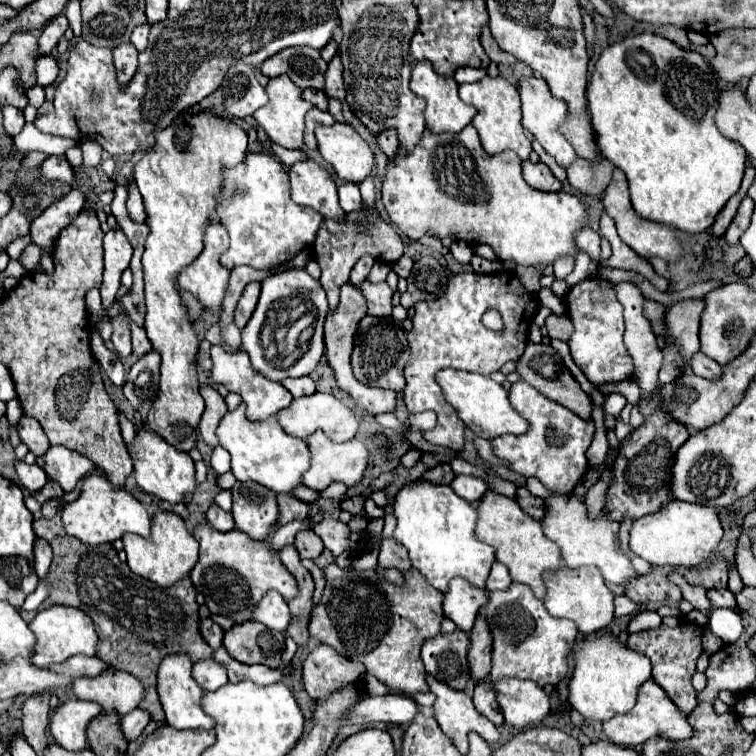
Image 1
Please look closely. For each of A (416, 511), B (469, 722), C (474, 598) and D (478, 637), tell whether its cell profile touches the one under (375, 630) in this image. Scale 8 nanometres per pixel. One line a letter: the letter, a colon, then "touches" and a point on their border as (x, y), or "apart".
A: touches (427, 580)
B: touches (427, 683)
C: touches (442, 605)
D: apart

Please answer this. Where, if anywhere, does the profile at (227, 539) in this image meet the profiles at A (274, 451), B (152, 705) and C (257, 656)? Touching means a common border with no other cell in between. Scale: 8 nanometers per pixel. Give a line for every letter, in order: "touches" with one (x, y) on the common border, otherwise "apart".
A: apart
B: touches (192, 584)
C: touches (245, 622)

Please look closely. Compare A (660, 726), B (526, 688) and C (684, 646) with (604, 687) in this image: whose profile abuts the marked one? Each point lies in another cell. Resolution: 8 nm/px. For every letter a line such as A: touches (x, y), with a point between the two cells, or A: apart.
A: touches (634, 705)
B: apart
C: touches (644, 656)

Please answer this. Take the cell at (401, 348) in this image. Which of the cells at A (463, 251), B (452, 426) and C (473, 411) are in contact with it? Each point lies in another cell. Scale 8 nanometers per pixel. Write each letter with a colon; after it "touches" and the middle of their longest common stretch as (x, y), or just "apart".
A: apart
B: touches (407, 361)
C: apart

